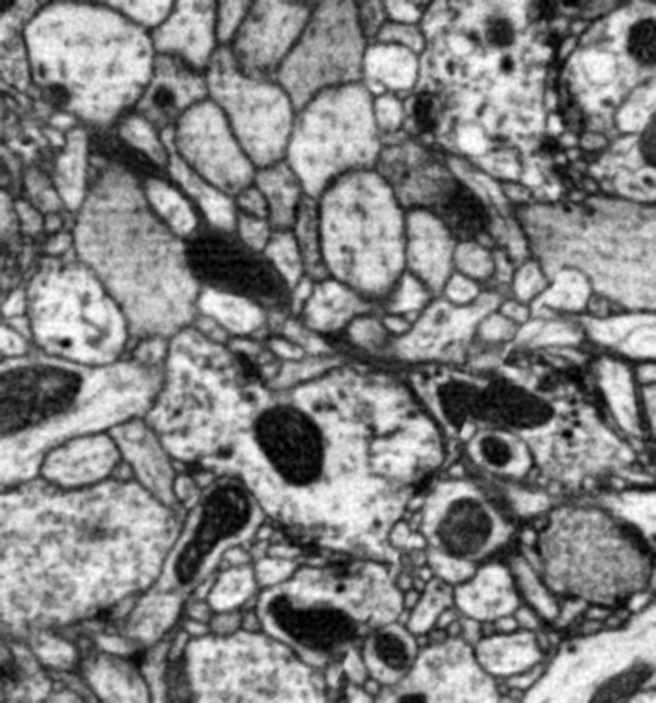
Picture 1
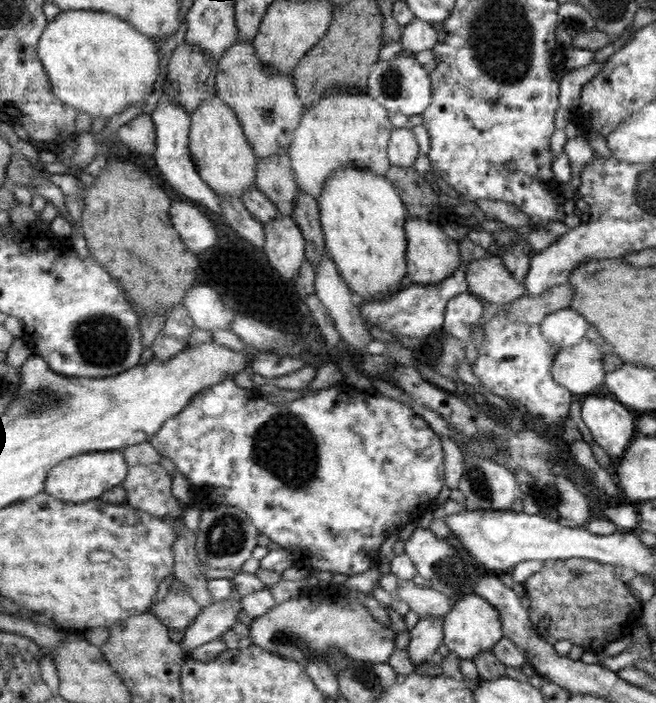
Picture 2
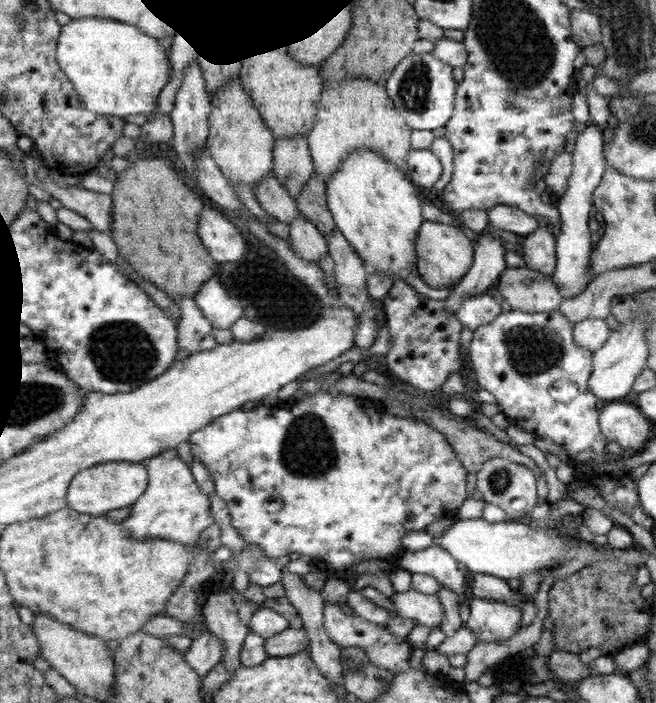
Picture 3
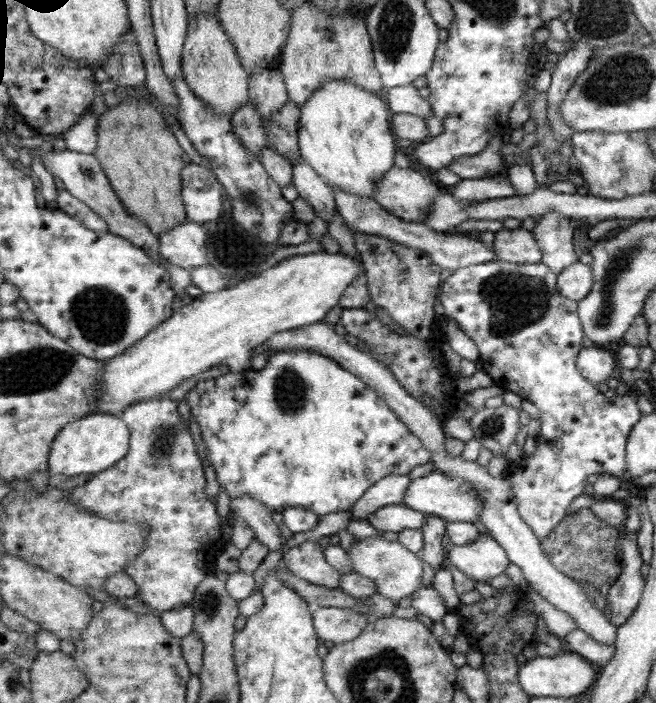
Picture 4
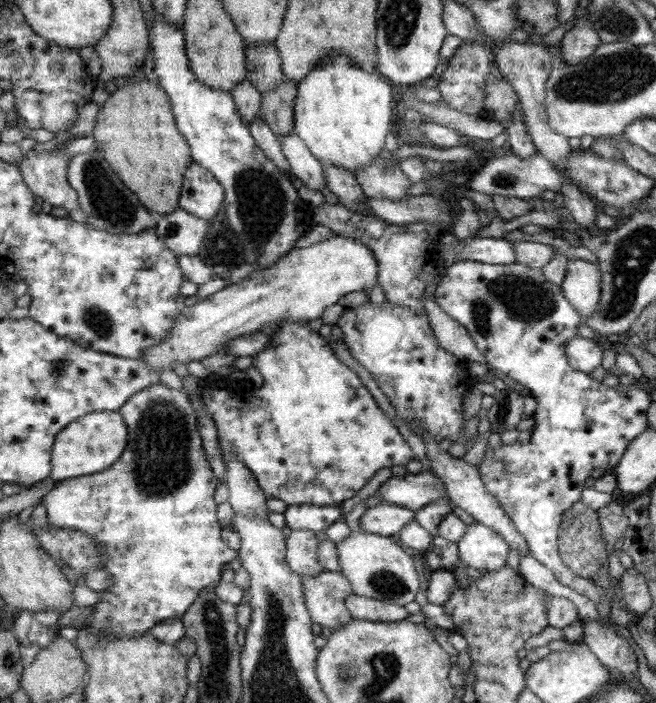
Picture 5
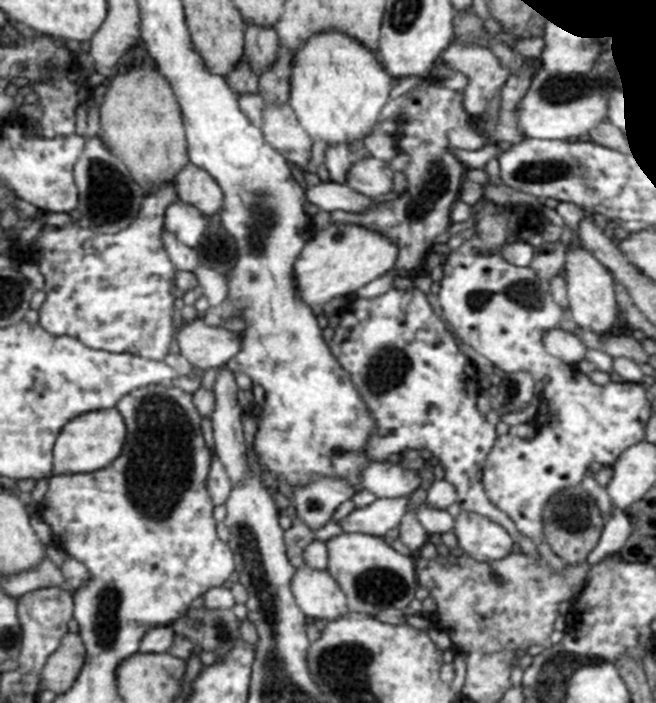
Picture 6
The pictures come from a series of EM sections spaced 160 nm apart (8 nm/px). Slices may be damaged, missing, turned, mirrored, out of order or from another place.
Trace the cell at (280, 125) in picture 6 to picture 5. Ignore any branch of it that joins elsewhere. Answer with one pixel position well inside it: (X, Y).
(306, 169)

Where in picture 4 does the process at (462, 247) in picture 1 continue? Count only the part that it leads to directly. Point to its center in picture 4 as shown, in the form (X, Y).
(515, 246)

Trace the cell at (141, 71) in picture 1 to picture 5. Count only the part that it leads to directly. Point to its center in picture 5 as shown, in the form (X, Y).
(73, 10)

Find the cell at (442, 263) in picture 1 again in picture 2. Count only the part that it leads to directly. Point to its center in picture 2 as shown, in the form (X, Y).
(432, 258)

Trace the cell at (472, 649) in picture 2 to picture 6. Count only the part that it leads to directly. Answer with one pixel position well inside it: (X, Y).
(483, 539)

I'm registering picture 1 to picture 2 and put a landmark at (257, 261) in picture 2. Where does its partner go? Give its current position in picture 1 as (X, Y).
(251, 241)

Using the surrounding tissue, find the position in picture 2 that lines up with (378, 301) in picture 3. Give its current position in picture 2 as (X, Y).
(358, 288)

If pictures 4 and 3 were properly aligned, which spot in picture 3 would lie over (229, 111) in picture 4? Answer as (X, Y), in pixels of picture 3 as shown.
(254, 152)

